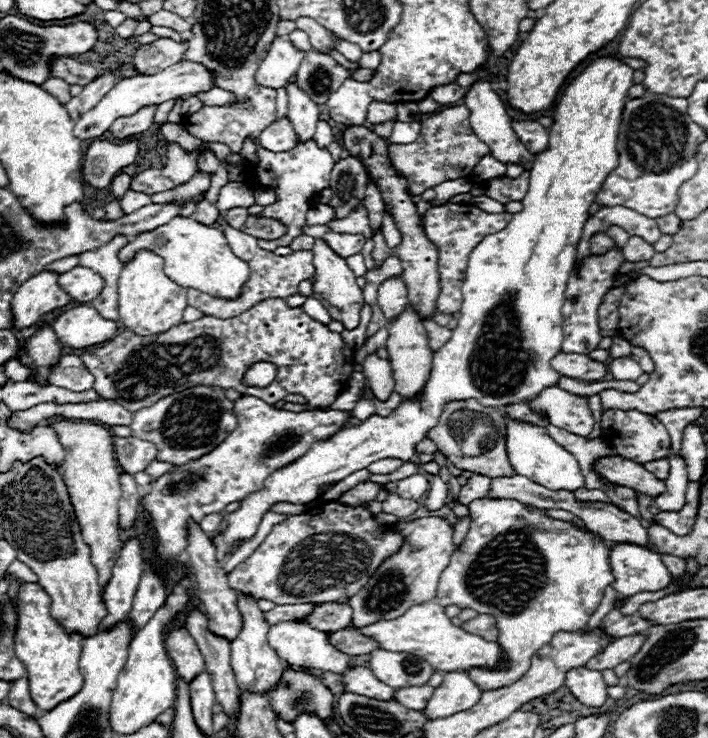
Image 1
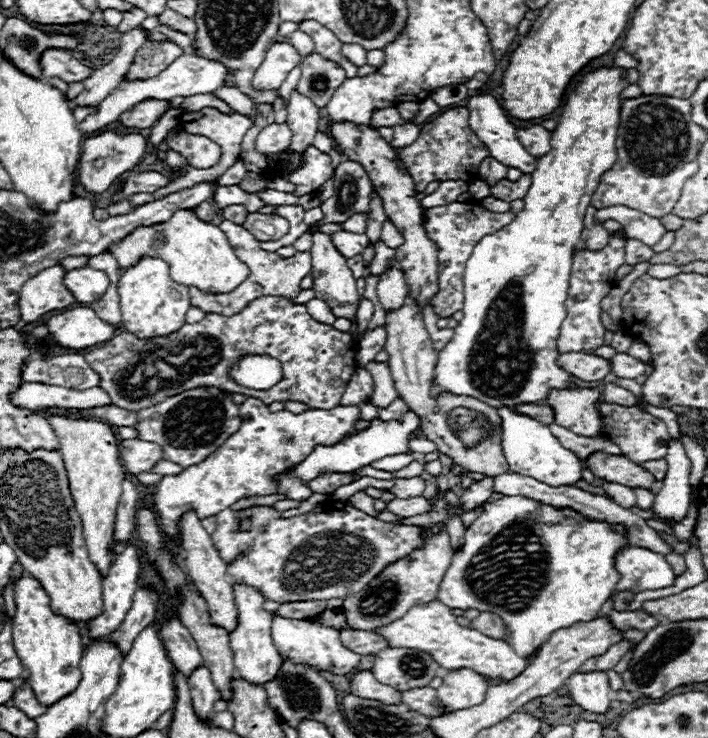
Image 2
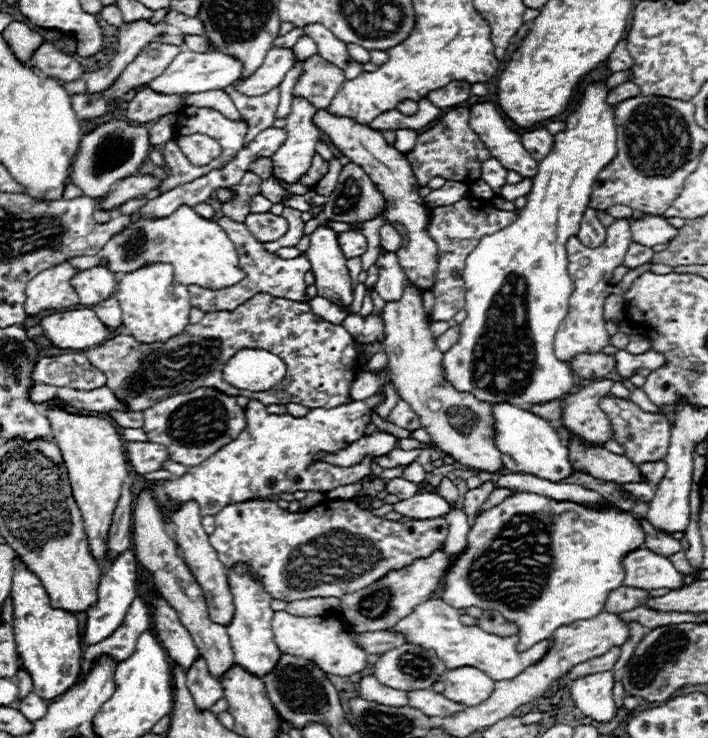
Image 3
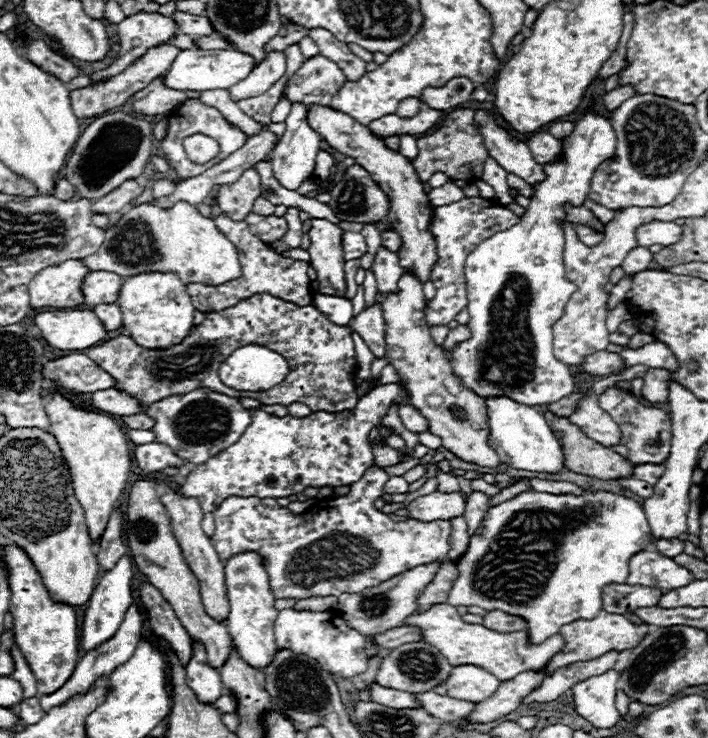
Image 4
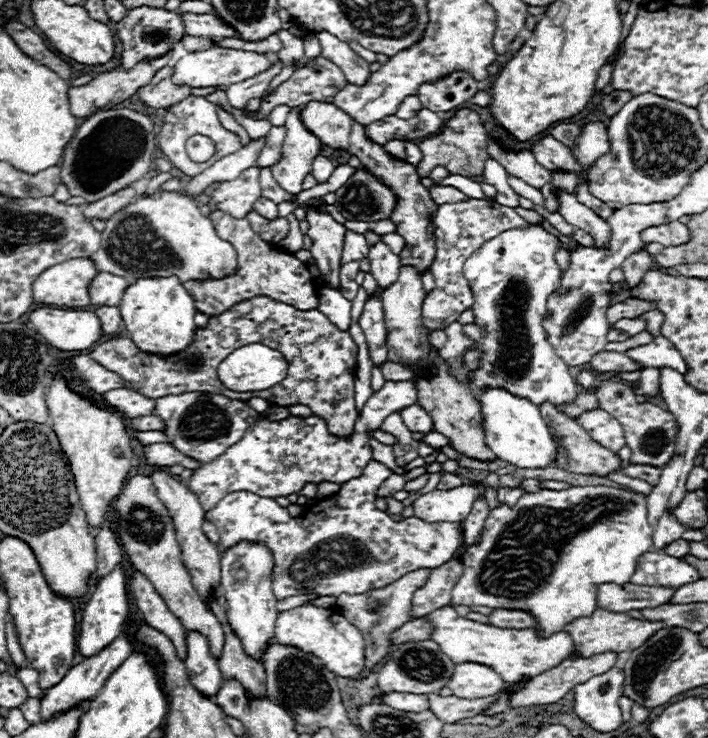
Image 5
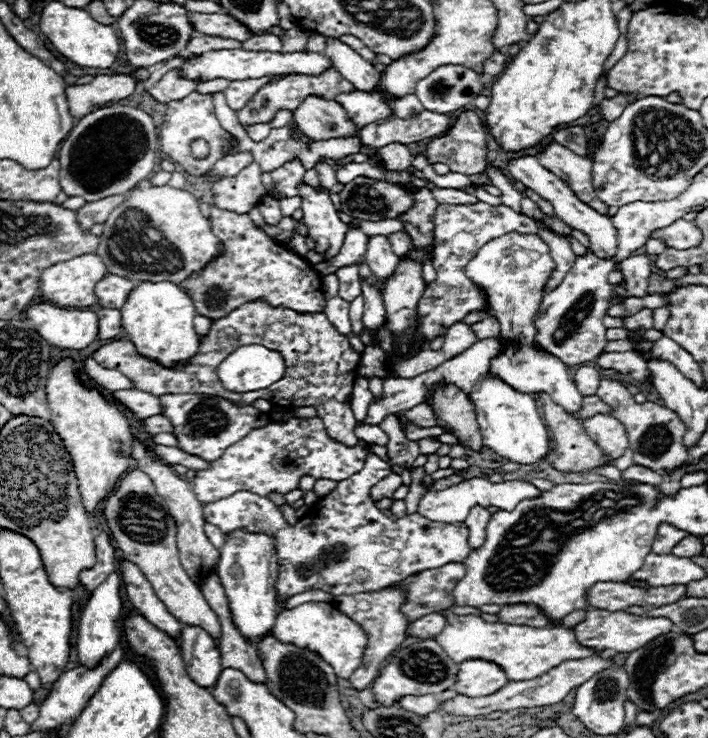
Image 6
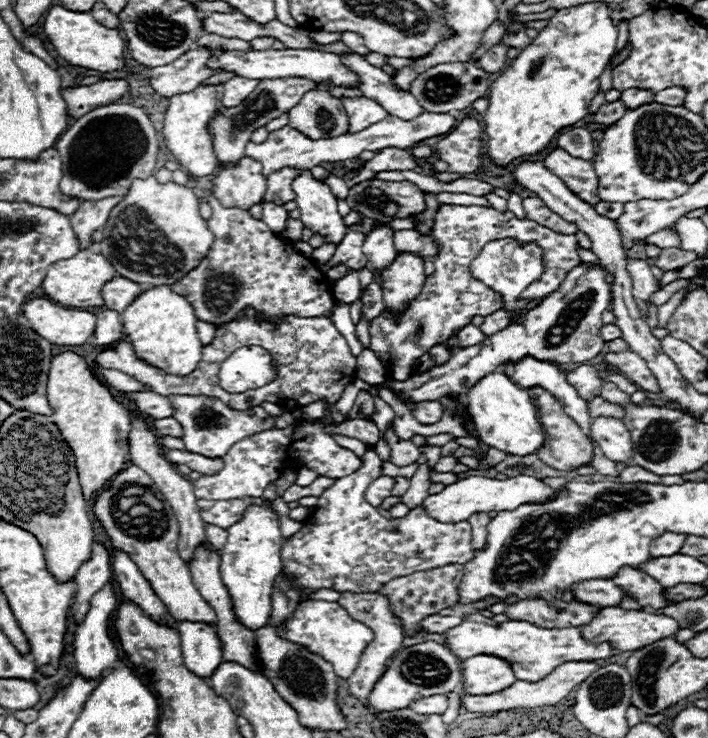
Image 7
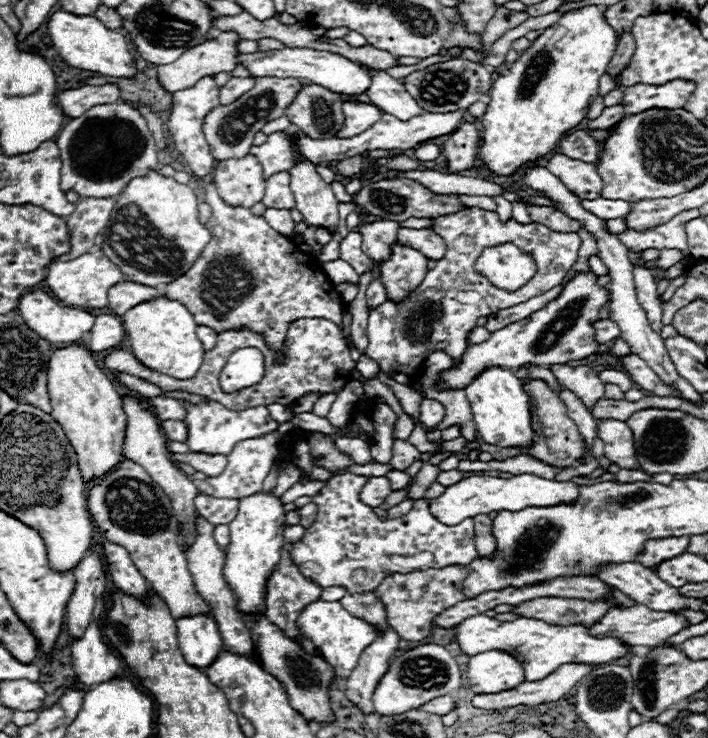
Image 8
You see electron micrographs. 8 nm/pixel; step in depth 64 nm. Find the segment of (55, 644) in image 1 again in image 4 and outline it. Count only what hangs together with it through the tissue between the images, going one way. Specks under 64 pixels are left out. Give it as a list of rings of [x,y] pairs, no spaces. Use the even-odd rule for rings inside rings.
[[[18,546],[4,548],[4,562],[8,568],[8,582],[10,582],[10,614],[14,618],[14,640],[22,656],[26,658],[30,670],[36,676],[38,694],[52,694],[56,688],[64,686],[66,680],[72,676],[80,644],[78,644],[78,622],[76,612],[72,606],[54,604],[40,574],[32,566],[30,558]]]

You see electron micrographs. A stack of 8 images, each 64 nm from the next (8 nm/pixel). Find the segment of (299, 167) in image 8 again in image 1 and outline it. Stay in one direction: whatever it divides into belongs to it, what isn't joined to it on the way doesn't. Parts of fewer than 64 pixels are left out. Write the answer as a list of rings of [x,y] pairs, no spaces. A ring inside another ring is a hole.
[[[320,238],[316,240],[312,252],[314,252],[314,268],[316,268],[312,286],[314,286],[314,294],[318,294],[316,298],[326,300],[326,304],[330,304],[328,314],[332,316],[332,320],[340,320],[346,330],[358,328],[358,324],[360,324],[360,310],[364,306],[364,298],[362,298],[362,288],[356,284],[354,272],[348,268],[346,260],[340,258],[340,256],[336,256],[336,252],[332,252],[326,246],[326,242],[320,240]],[[344,308],[350,308],[350,312],[340,312]]]

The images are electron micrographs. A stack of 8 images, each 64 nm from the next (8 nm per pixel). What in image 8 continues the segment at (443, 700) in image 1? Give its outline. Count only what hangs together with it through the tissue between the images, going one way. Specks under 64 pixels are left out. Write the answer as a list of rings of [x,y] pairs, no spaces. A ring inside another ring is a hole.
[[[498,650],[470,656],[466,674],[474,694],[496,694],[524,682],[522,664],[510,654]]]

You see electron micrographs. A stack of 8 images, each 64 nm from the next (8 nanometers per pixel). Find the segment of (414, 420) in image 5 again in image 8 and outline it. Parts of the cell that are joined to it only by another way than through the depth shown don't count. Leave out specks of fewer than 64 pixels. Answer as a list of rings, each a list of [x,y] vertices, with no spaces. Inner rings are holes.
[[[424,398],[420,402],[420,422],[428,428],[436,426],[438,422],[442,422],[444,418],[444,406],[436,400],[430,400],[430,398]]]

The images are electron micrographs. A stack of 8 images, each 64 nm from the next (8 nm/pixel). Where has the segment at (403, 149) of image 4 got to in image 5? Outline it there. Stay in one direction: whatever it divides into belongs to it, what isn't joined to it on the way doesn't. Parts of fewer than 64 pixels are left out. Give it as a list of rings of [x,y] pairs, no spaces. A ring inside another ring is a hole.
[[[408,140],[408,142],[404,142],[404,146],[406,146],[406,160],[410,162],[410,164],[418,164],[420,162],[420,158],[422,158],[422,152],[420,152],[420,148],[412,142],[412,140]]]

